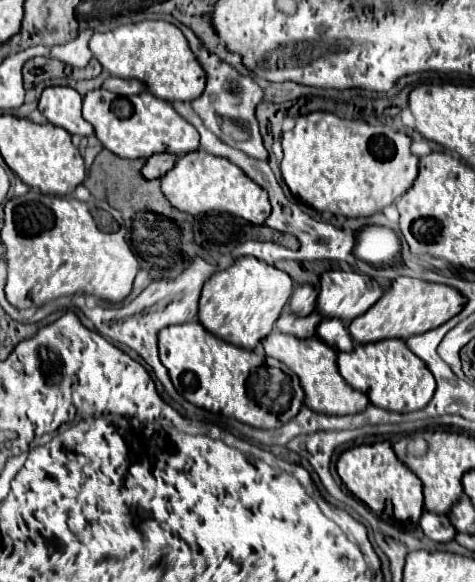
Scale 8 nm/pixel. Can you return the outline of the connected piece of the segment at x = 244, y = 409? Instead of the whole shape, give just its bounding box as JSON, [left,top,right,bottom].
[158,322,304,428]

